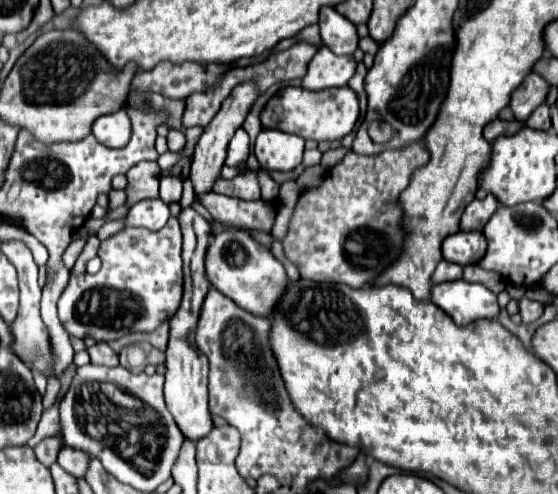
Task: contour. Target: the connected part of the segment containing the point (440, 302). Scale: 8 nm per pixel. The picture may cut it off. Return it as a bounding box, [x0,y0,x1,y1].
[431,280,497,326]

